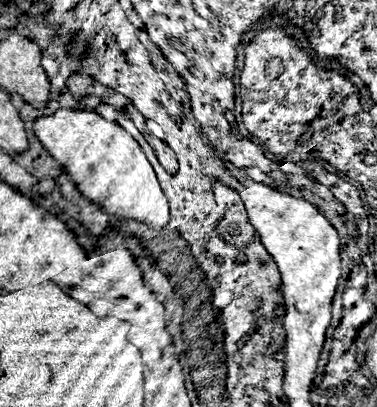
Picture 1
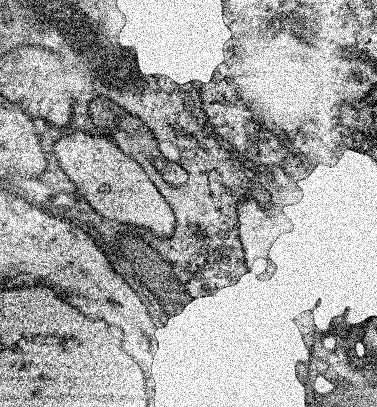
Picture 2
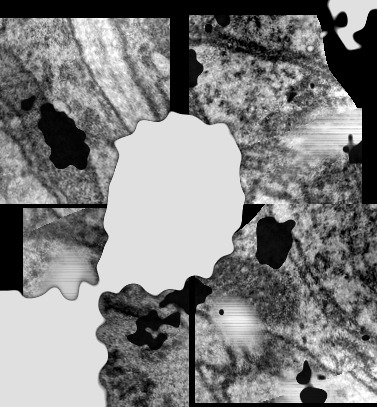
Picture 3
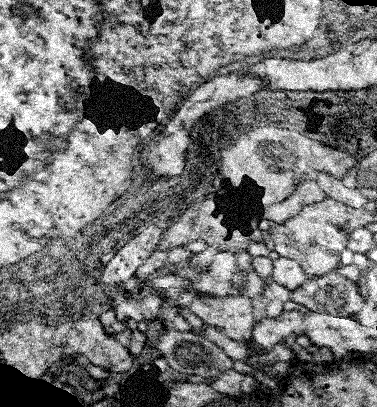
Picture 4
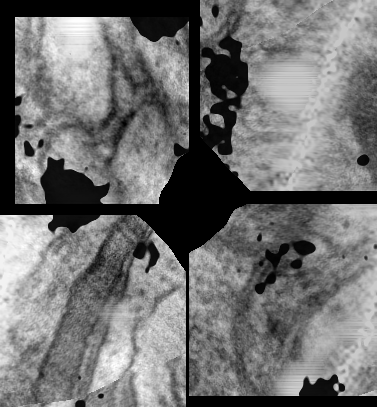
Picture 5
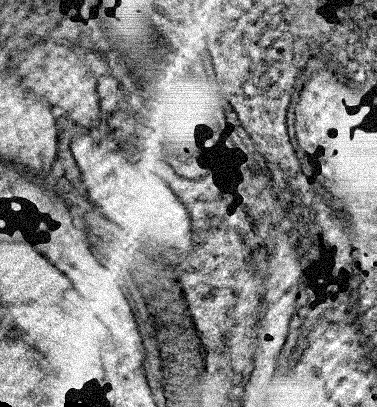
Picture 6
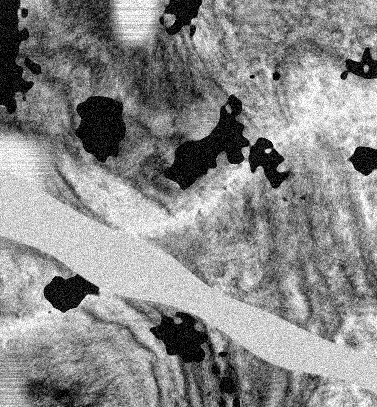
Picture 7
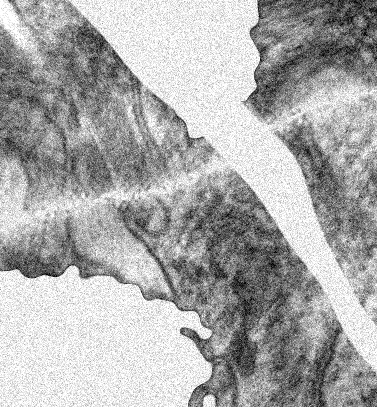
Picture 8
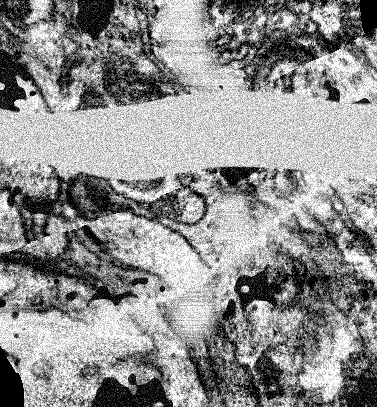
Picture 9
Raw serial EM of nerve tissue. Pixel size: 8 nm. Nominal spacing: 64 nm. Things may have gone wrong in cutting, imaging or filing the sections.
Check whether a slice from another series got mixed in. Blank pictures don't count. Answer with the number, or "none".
4

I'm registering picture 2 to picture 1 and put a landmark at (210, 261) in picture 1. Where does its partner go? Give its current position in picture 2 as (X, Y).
(195, 287)

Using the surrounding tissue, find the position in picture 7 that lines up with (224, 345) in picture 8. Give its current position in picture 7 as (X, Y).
(253, 280)

